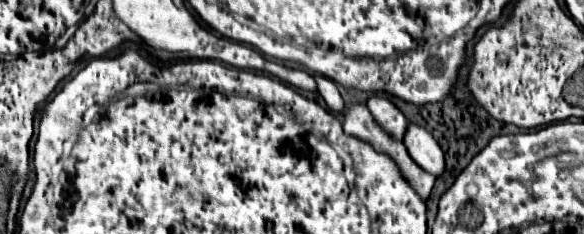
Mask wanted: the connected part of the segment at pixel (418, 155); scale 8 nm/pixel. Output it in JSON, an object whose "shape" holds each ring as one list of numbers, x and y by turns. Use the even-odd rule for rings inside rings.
{"shape":[[409,125,405,133,405,147,411,159,433,177,441,177,445,171,445,157,431,133,419,125]]}

